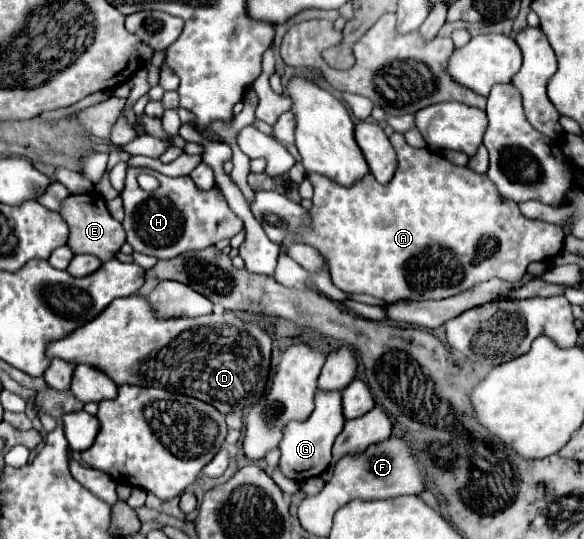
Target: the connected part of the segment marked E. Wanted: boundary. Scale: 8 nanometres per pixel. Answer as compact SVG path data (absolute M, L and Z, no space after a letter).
M87 192L87 194L71 194L65 198L63 208L61 208L61 216L65 218L65 222L69 224L69 240L67 246L75 252L75 254L93 254L97 258L101 258L103 262L115 258L115 252L121 248L121 244L125 242L125 230L121 226L121 222L117 222L107 206L105 206L105 198L99 192Z

